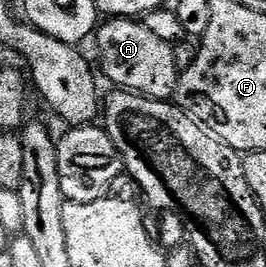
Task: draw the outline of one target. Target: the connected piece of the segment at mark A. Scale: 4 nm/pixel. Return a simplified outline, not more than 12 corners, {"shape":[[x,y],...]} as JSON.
{"shape":[[108,18],[94,33],[116,90],[171,101],[176,48],[139,19]]}

